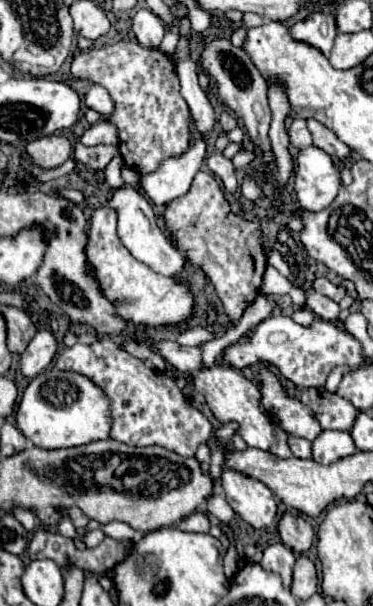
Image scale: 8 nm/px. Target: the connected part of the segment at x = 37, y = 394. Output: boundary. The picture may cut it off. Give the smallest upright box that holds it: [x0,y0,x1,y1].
[16,367,110,449]

